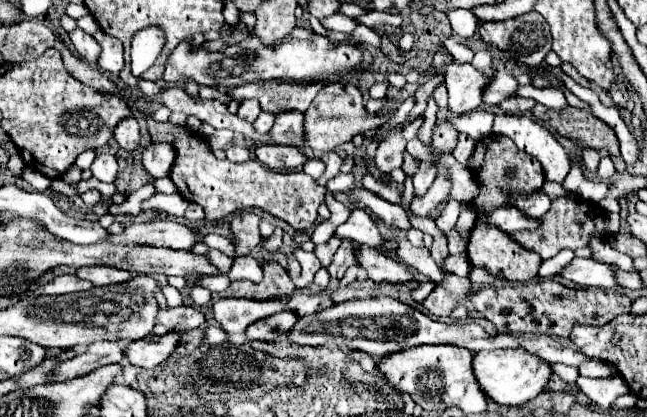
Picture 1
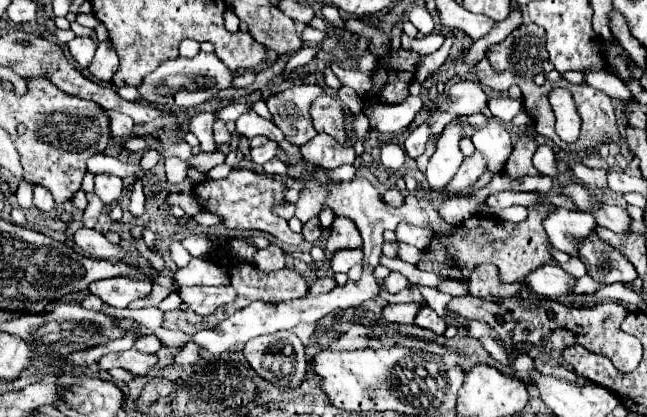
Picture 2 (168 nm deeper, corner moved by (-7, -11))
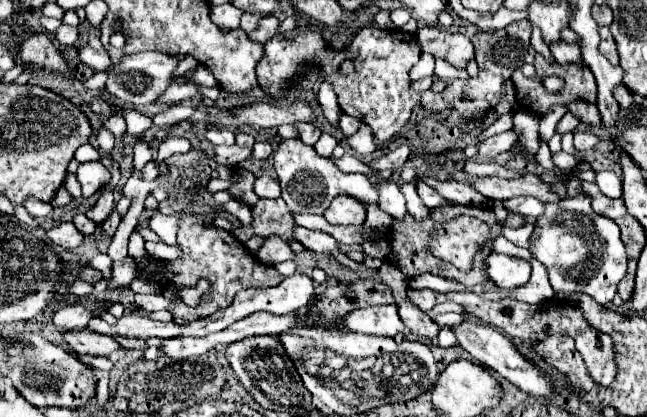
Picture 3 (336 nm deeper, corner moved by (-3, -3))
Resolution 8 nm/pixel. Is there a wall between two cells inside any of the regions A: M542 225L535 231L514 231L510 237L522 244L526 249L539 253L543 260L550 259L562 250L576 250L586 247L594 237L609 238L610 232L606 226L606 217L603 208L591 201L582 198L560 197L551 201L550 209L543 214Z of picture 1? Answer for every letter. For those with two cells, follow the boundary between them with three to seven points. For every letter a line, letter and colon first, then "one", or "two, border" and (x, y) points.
A: one

